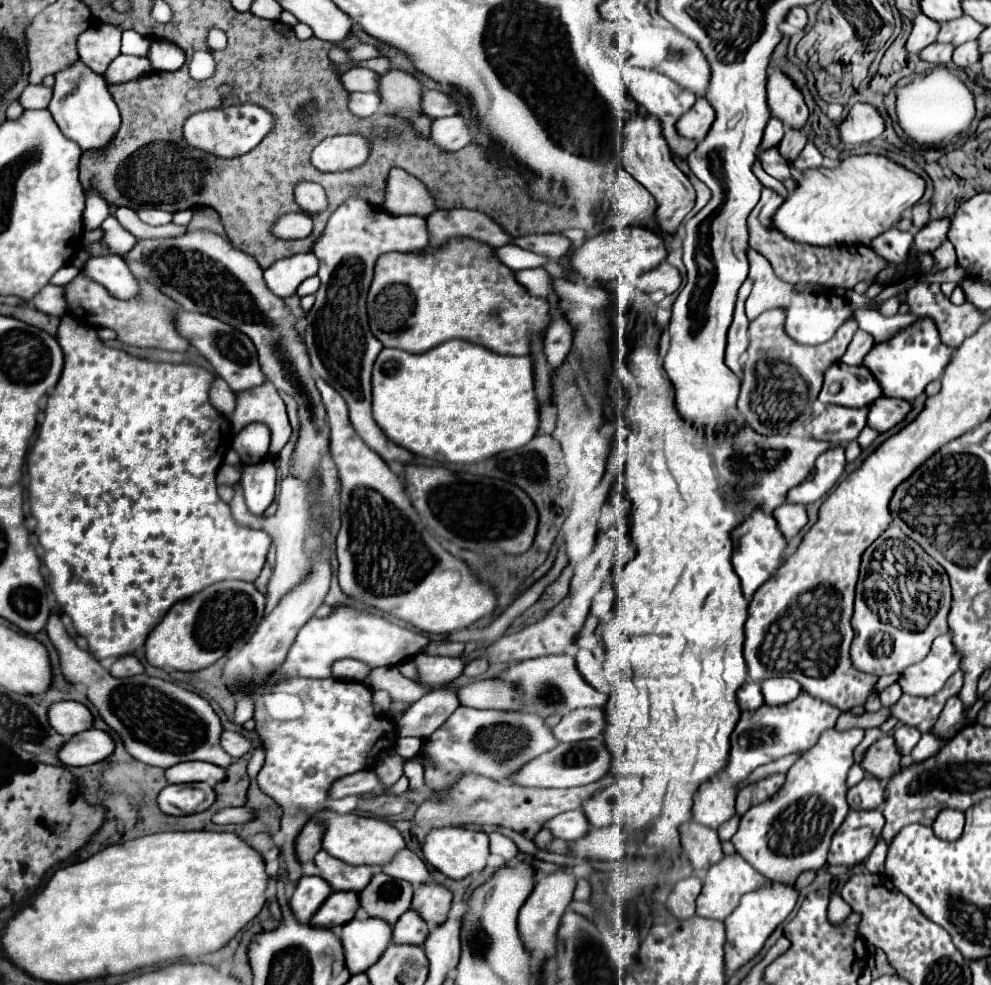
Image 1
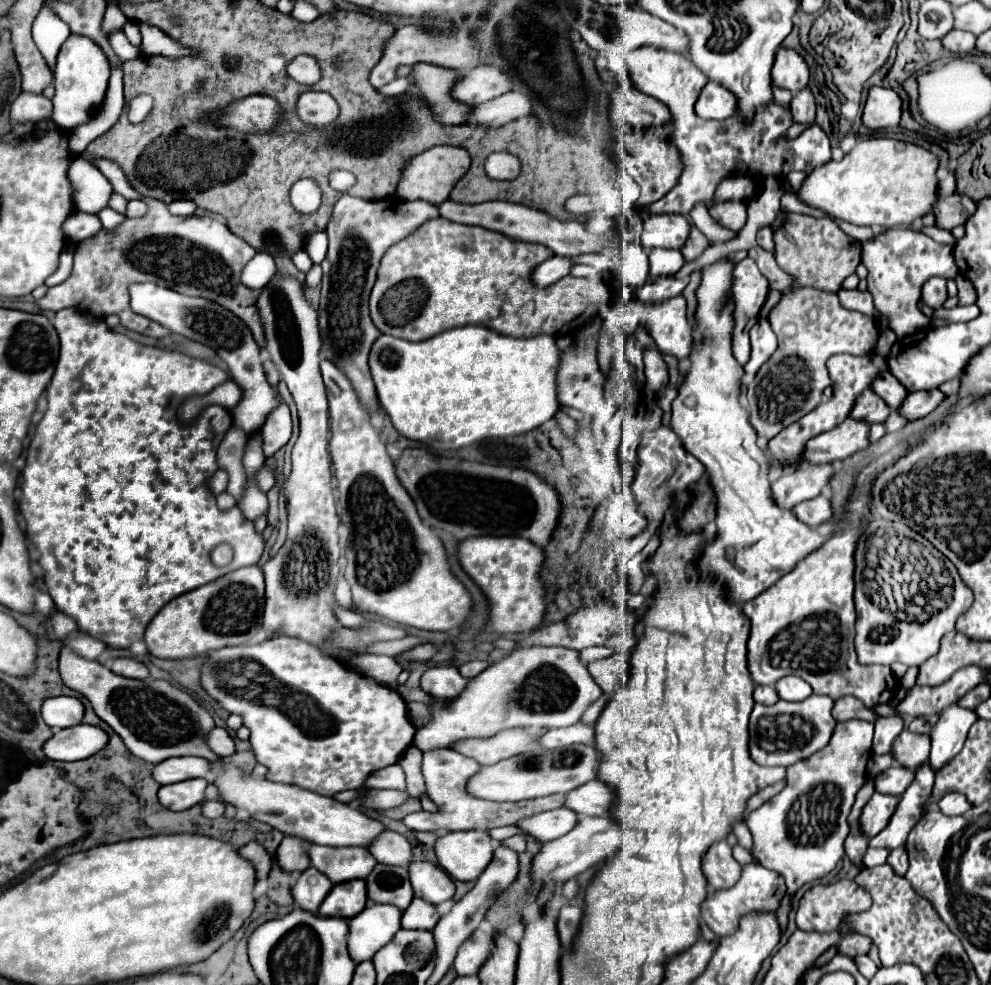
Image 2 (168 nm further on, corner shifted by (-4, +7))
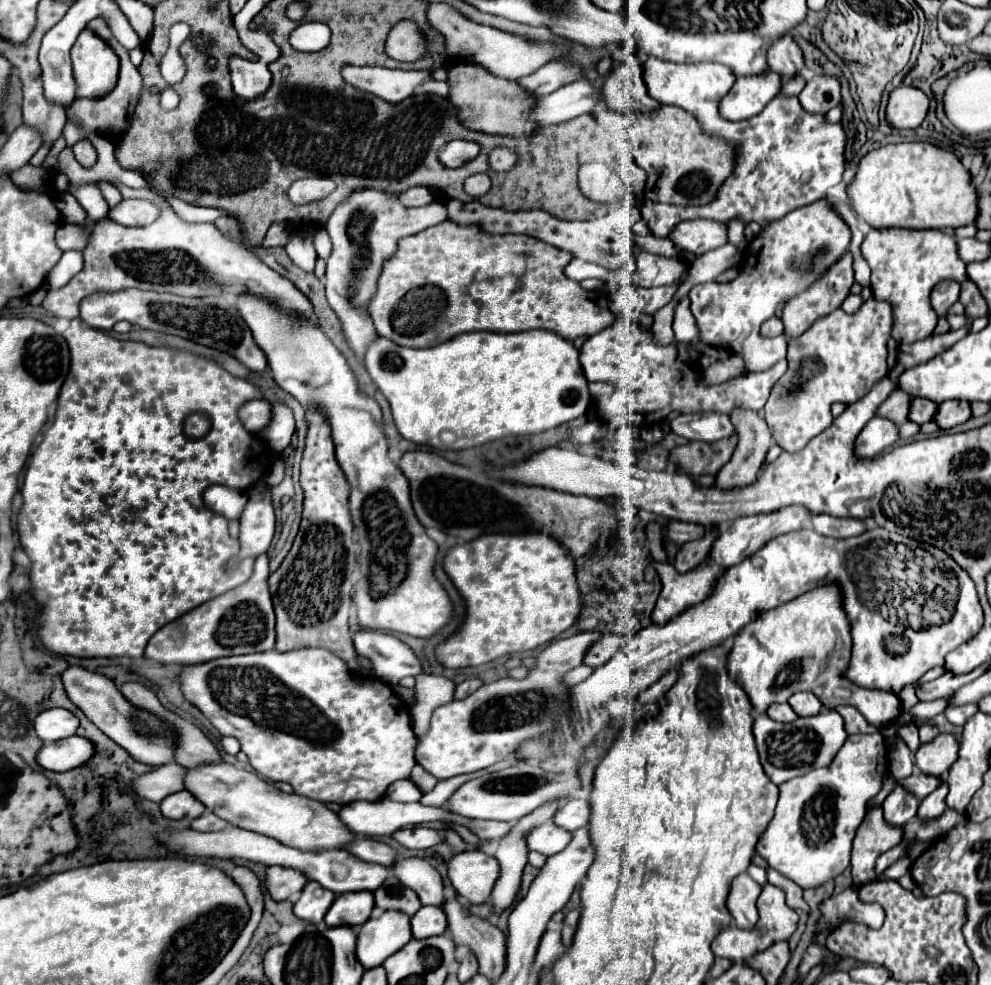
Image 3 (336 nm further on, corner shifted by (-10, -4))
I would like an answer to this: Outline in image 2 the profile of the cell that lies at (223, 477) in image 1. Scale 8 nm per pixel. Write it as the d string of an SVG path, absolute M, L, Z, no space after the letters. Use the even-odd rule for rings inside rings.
M217 470L213 476L215 478L209 480L209 488L211 488L213 494L221 494L227 488L227 472L225 470Z

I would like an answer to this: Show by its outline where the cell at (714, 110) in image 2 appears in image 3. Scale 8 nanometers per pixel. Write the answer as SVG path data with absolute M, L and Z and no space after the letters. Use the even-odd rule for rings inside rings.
M771 69L765 75L739 77L733 89L721 103L721 115L731 121L741 121L761 113L763 107L779 93L783 77Z

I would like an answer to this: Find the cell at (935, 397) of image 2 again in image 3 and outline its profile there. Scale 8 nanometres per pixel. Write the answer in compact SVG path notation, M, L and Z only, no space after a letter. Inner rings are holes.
M947 401L939 405L939 411L935 415L935 421L941 429L951 429L959 423L965 423L971 419L971 405L967 401Z

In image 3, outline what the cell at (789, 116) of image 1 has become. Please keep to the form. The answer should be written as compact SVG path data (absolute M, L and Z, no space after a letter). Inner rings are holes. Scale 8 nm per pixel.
M787 33L775 39L775 45L767 51L767 65L769 69L781 73L783 77L793 77L803 71L803 53L795 39Z

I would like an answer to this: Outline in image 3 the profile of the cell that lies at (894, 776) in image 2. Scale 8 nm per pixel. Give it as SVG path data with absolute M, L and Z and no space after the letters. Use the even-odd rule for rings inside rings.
M921 771L913 773L911 777L907 779L901 779L899 781L903 787L907 787L911 793L915 793L915 797L921 801L925 799L931 791L935 791L935 787L939 787L939 783L943 783L941 777L935 777L935 775L925 775Z

